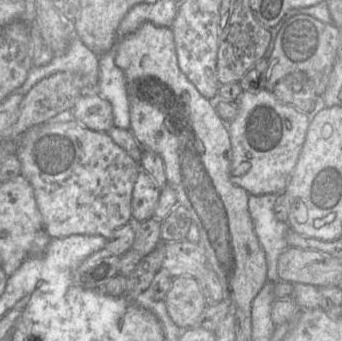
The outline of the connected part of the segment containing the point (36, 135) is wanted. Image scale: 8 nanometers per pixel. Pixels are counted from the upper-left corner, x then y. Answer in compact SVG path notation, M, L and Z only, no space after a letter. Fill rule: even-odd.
M69 111L59 113L55 117L28 129L19 139L16 156L21 163L21 175L30 182L34 189L37 206L43 220L43 229L51 239L64 238L74 234L99 235L108 239L116 229L132 221L132 193L138 174L142 170L141 164L133 160L106 132L93 131L83 126L71 118Z

